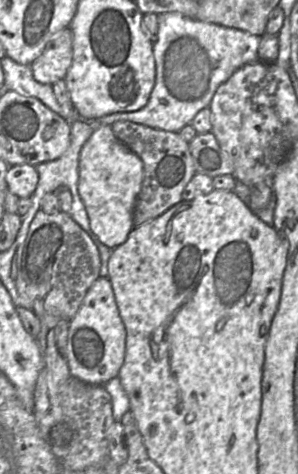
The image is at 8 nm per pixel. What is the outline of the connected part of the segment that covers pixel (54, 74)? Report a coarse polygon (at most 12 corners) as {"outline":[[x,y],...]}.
{"outline":[[73,33],[52,37],[30,65],[33,77],[53,85],[65,79],[73,59]]}

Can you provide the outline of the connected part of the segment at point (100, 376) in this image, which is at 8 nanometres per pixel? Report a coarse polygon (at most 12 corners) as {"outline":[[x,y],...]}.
{"outline":[[99,277],[69,322],[70,374],[117,377],[126,328],[112,284]]}

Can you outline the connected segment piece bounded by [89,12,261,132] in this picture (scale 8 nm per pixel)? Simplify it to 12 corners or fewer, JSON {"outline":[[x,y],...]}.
{"outline":[[157,14],[147,104],[89,121],[170,132],[259,60],[260,36]]}

